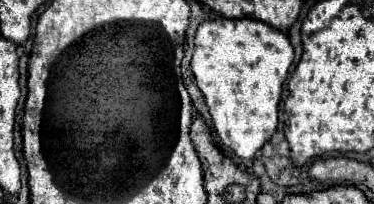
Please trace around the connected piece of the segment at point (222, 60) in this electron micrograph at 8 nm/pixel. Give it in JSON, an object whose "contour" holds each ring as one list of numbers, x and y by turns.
{"contour":[[217,17,197,27,191,71,209,107,215,131,237,157,253,159,273,137,279,123,281,87,293,63,287,35,263,21]]}

